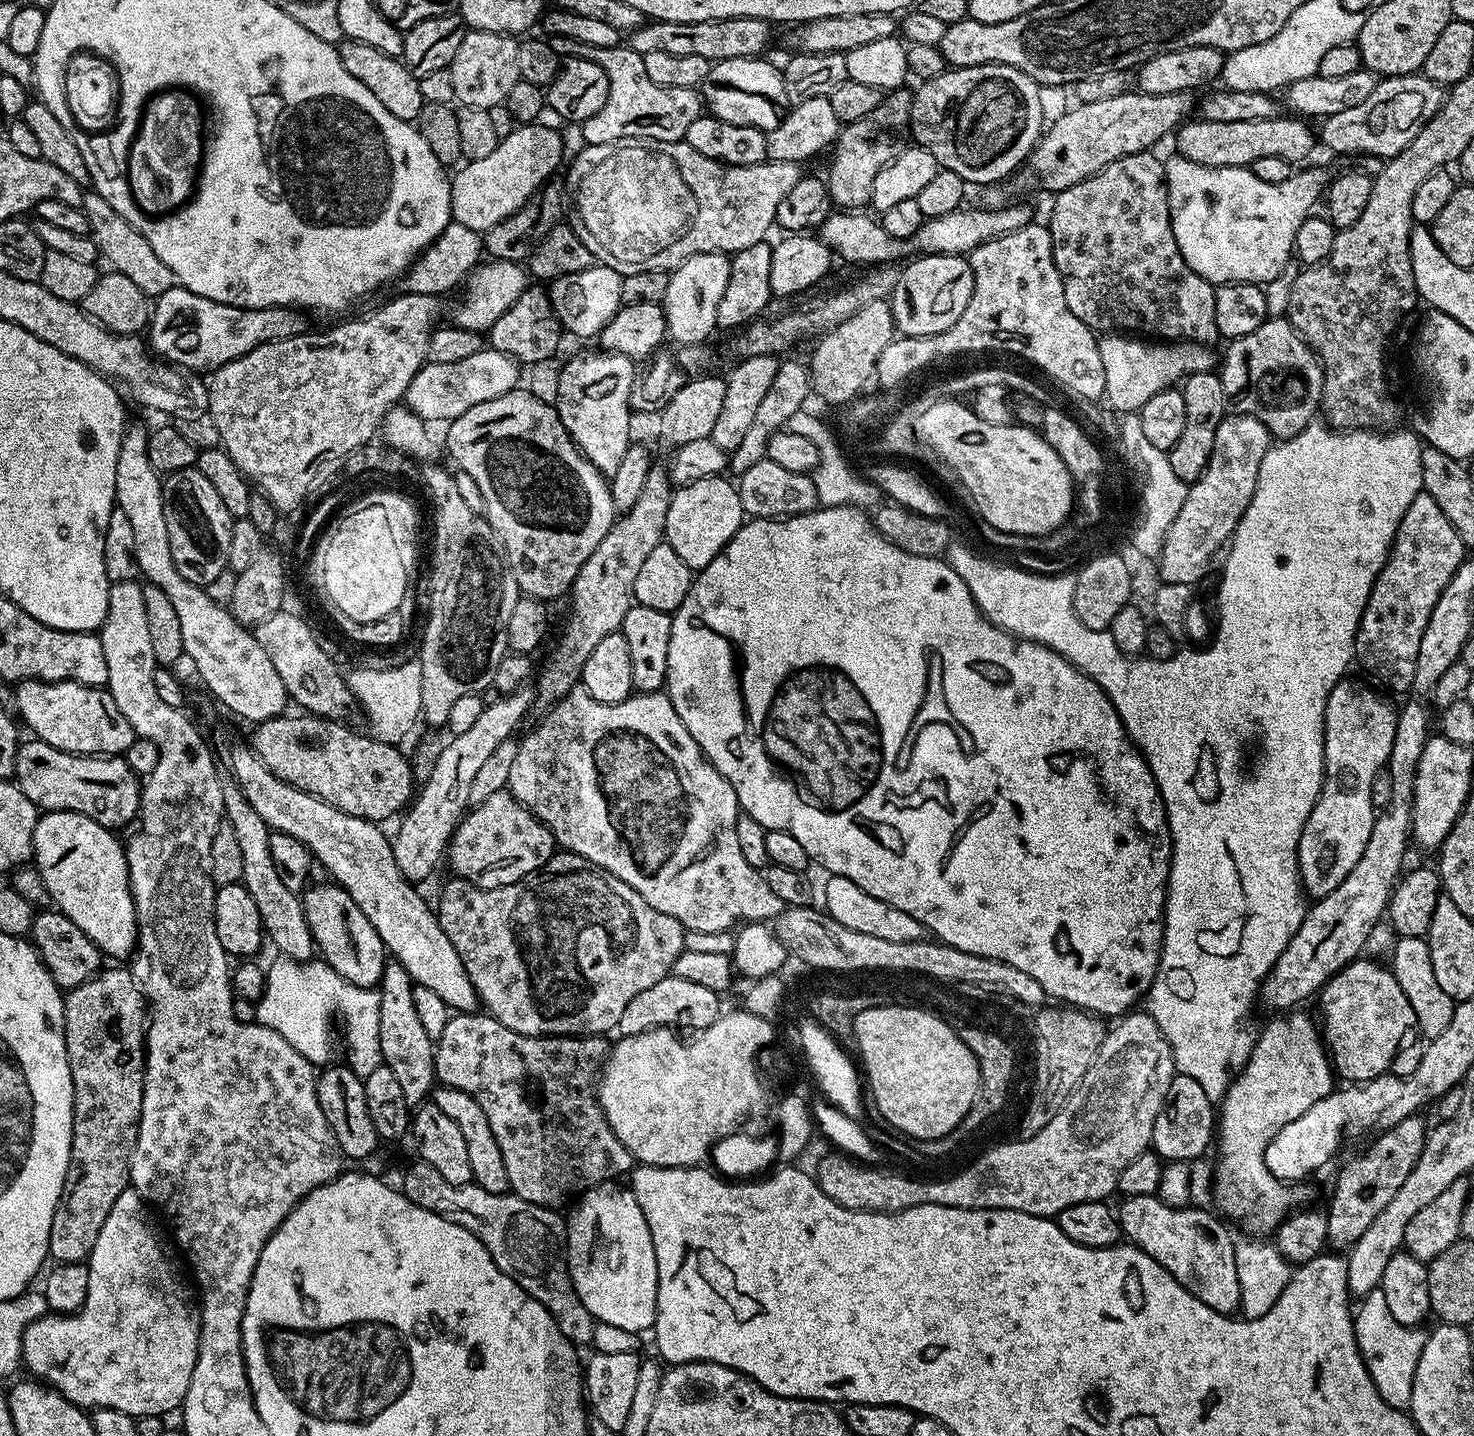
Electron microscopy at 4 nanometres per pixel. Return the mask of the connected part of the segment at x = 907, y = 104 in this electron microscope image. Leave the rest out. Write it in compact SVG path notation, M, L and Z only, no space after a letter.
M907 87L889 91L884 101L871 114L866 114L866 118L858 118L858 122L841 127L831 153L832 165L826 173L833 205L844 210L860 210L865 207L863 204L871 201L878 170L882 170L882 166L886 166L902 151L904 136L906 140L909 135L913 93L908 91Z

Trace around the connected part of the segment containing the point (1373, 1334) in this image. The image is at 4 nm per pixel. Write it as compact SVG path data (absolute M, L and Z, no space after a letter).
M1383 1287L1375 1288L1359 1304L1360 1309L1357 1307L1354 1312L1354 1323L1358 1350L1362 1354L1366 1370L1378 1394L1382 1394L1387 1404L1401 1410L1407 1409L1412 1403L1414 1370L1418 1370L1418 1358L1422 1358L1425 1329L1420 1326L1408 1328L1394 1319L1394 1314L1390 1314Z

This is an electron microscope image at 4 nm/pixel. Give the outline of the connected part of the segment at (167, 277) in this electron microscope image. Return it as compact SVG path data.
M94 190L85 191L82 207L97 253L112 263L109 264L111 271L126 274L126 278L130 278L138 286L138 290L145 292L149 298L161 296L166 290L177 287L178 281L170 266L166 266L166 262L162 262L162 258L154 254L150 242L146 242L143 234L134 230L134 226L130 226L130 222L126 222L126 218L122 218L122 214L118 214L118 210L114 210L114 206L106 202L106 198L102 198Z

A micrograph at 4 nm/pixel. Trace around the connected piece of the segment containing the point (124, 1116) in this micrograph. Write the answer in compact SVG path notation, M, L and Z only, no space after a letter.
M127 967L107 968L82 982L82 986L63 993L64 1041L72 1079L72 1149L66 1182L50 1226L48 1254L56 1264L79 1264L92 1255L94 1242L98 1242L98 1234L102 1234L114 1202L118 1202L118 1194L130 1187L128 1167L140 1129L150 1008Z

